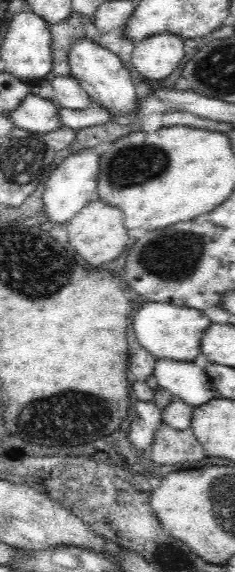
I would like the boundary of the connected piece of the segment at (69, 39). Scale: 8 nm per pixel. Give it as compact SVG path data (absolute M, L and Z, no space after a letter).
M67 20L61 23L50 24L51 36L51 71L46 78L47 81L55 79L55 76L69 76L70 69L67 64L67 51L73 41L79 37L85 37L85 26L72 27Z

